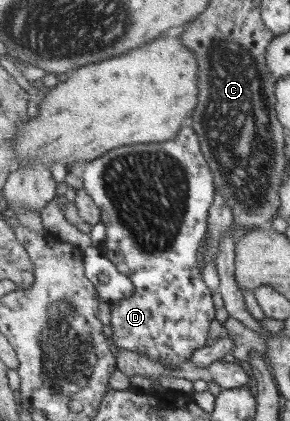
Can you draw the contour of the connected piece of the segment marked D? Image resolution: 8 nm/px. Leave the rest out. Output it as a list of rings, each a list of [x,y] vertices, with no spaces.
[[[184,128],[180,130],[178,138],[176,140],[164,141],[161,143],[146,143],[146,144],[132,144],[130,146],[124,146],[124,148],[116,148],[112,152],[107,152],[104,156],[96,158],[96,160],[89,161],[84,165],[85,170],[82,175],[84,188],[89,195],[95,199],[96,204],[103,211],[102,224],[106,227],[106,238],[100,243],[100,248],[114,265],[118,267],[118,270],[128,276],[136,291],[132,297],[124,297],[120,301],[110,302],[111,305],[111,322],[108,329],[113,343],[116,343],[118,348],[122,350],[130,350],[130,352],[138,352],[142,356],[148,356],[148,358],[154,358],[154,360],[160,360],[162,364],[168,362],[168,366],[178,366],[183,364],[188,359],[192,358],[192,354],[200,348],[206,347],[211,343],[208,336],[208,330],[212,328],[212,320],[216,318],[216,308],[214,308],[214,300],[212,300],[212,291],[206,282],[204,282],[204,276],[200,271],[199,266],[199,250],[207,236],[207,230],[209,228],[209,213],[211,212],[211,206],[215,202],[217,188],[215,184],[215,175],[212,174],[212,168],[208,166],[208,160],[204,156],[203,147],[200,146],[200,138],[196,136],[196,132],[192,128]]]

